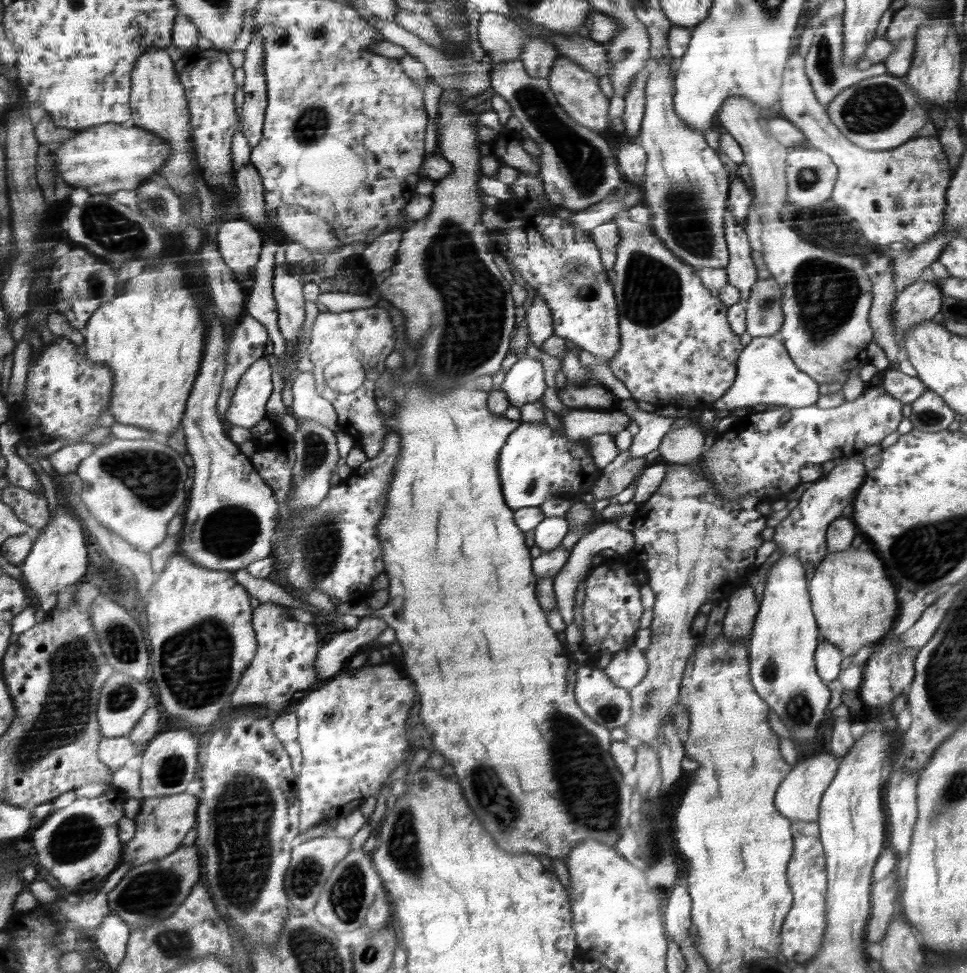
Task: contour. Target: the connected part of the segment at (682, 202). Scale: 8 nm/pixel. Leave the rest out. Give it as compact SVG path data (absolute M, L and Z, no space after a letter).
M651 61L651 80L646 86L645 115L639 132L643 148L647 150L646 178L642 182L644 201L651 210L648 226L680 260L701 268L726 268L730 262L730 250L726 239L726 210L728 174L718 156L706 142L704 135L688 126L675 111L675 77L666 62Z

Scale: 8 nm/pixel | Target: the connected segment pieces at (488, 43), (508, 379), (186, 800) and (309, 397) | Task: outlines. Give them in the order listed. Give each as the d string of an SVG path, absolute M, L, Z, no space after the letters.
M486 12L480 16L478 41L486 54L488 68L508 60L518 60L526 45L527 35L510 17L496 12Z
M528 355L518 359L505 374L500 388L507 394L509 406L522 408L528 402L537 402L547 388L542 363Z
M185 792L144 801L144 806L135 817L137 835L129 843L125 843L123 862L131 862L130 869L132 869L174 854L186 840L188 832L198 824L198 808L201 802L201 796L193 796Z
M301 372L292 385L293 402L288 407L297 420L308 419L338 431L336 409L332 403L318 394L312 372Z

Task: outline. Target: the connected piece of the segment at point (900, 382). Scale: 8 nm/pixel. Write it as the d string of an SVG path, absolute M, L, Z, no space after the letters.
M887 369L881 373L880 386L902 404L912 404L926 389L926 385L918 378L912 378L899 370Z

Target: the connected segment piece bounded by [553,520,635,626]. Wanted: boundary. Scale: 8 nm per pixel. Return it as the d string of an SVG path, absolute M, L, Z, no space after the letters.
M617 520L607 521L605 524L600 524L596 529L582 535L576 542L575 549L571 552L566 564L560 569L560 572L553 577L553 589L555 599L559 608L560 616L564 623L568 626L574 620L574 597L579 587L580 582L587 578L592 564L592 558L601 554L601 551L612 549L619 557L626 556L634 549L635 538L626 529L618 526Z

